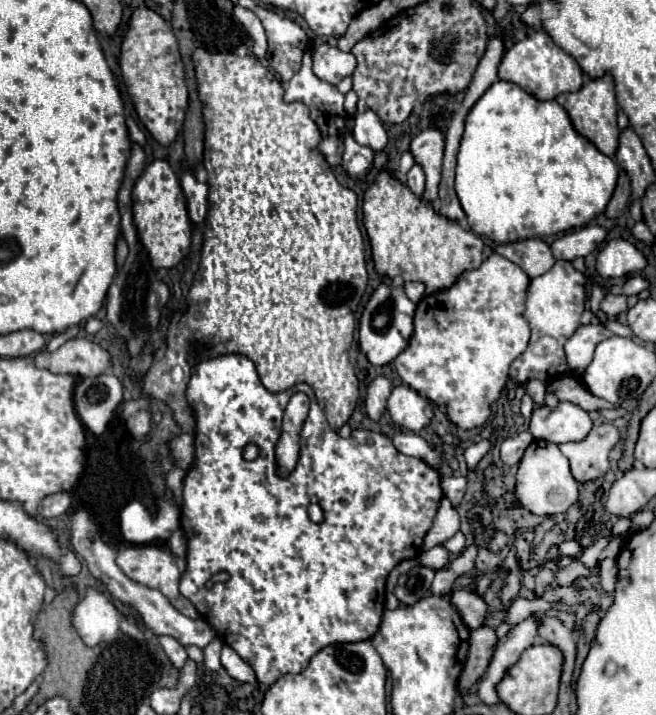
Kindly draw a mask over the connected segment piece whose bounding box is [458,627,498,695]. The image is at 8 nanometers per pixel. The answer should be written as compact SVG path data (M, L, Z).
M478 627L470 631L470 649L468 649L468 659L464 665L464 671L458 681L458 693L464 695L478 683L478 679L484 675L492 655L494 647L498 643L496 631L492 627Z

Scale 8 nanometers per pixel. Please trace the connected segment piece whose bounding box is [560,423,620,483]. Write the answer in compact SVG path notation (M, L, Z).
M602 423L596 425L584 441L560 445L560 451L570 461L570 471L576 483L590 483L604 477L610 467L608 453L618 441L618 429L610 423Z

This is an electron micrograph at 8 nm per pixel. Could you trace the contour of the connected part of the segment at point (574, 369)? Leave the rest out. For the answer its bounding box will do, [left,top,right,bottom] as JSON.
[566,323,612,377]

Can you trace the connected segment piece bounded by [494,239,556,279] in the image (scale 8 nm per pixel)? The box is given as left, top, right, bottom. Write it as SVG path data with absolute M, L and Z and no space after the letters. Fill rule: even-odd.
M524 239L524 241L498 245L494 247L494 251L510 259L512 263L524 267L524 271L532 279L546 273L556 263L556 259L550 253L550 247L540 239Z

